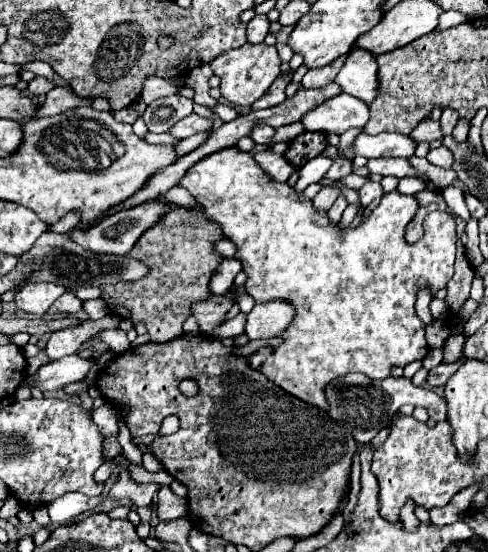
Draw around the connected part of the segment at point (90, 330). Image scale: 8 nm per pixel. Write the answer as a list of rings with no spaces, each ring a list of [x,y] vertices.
[[[107,314],[98,320],[87,319],[74,327],[54,331],[48,345],[46,345],[46,353],[52,361],[62,359],[66,355],[72,355],[98,332],[118,328],[120,321],[121,318],[117,315]]]

